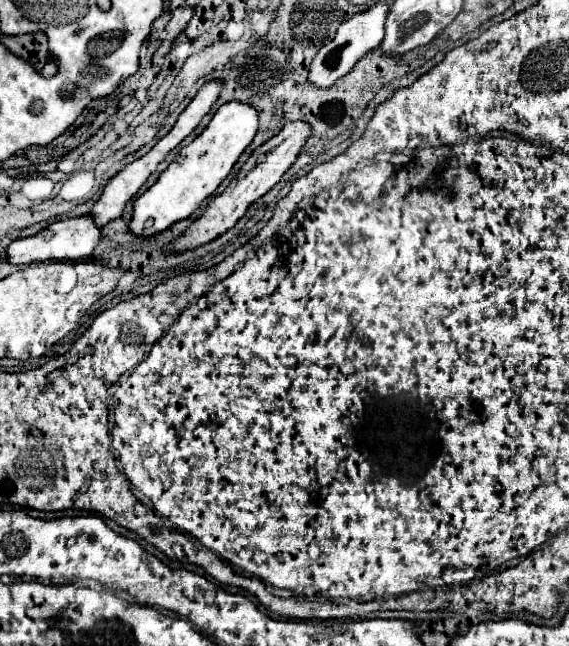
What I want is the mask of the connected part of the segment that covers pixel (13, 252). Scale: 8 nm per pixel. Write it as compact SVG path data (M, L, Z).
M82 215L82 217L74 217L74 219L56 221L32 237L16 239L8 245L6 253L8 253L8 261L12 265L28 265L28 263L48 261L48 259L50 261L62 261L62 259L76 261L82 257L90 257L92 251L98 247L100 239L102 239L102 227L96 225L92 215Z

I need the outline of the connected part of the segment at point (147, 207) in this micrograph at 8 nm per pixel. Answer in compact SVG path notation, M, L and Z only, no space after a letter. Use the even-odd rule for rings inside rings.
M230 101L224 103L208 123L208 127L188 145L182 147L168 169L158 177L158 181L134 201L132 233L148 237L168 229L172 223L190 217L198 205L210 197L216 187L228 177L230 169L252 143L258 133L258 111L250 103Z

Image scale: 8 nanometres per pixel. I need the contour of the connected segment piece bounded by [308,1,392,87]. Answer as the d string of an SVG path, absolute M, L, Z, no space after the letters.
M378 1L374 7L368 7L366 11L360 11L354 17L350 17L348 21L344 21L338 27L332 43L324 45L318 51L318 55L314 57L312 67L310 67L310 77L308 77L310 83L314 83L318 87L330 87L334 81L344 77L366 51L378 47L380 41L384 39L384 23L390 13L390 7L392 7L392 1Z

